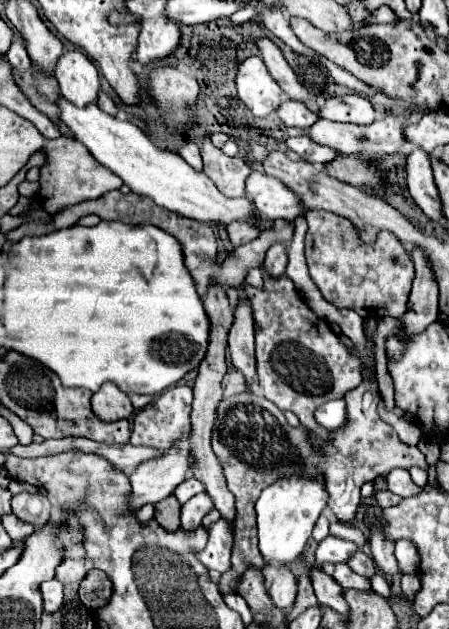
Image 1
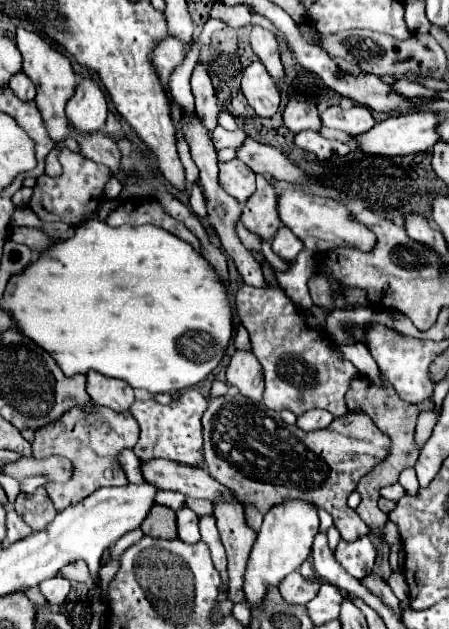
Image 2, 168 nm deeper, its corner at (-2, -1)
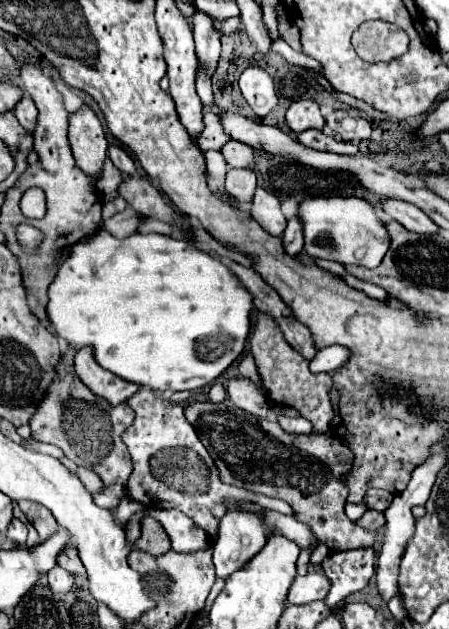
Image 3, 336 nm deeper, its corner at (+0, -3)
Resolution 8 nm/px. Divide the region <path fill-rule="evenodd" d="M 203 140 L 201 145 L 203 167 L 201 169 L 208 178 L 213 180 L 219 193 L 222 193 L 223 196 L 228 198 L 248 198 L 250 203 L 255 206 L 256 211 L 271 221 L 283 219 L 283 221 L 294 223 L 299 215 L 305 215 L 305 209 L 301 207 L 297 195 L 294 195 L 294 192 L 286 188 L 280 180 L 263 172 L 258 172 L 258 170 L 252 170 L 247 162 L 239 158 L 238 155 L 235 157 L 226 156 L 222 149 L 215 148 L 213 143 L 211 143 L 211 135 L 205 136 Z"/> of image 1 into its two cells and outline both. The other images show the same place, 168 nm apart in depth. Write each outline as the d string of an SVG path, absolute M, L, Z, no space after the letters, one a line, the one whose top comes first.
M211 135L205 136L201 145L201 168L213 180L219 193L228 198L245 197L245 181L250 175L251 167L238 155L226 156L222 149L211 143Z
M252 170L245 181L245 197L250 200L256 211L271 221L295 222L295 219L305 215L305 209L297 195L286 188L280 180L268 176L258 170Z

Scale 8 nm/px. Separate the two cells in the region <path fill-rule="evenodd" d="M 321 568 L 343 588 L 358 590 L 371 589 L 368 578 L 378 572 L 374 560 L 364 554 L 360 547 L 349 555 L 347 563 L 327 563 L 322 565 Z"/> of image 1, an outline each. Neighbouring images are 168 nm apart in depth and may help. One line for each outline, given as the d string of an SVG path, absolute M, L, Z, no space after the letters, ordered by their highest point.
M360 547L349 555L347 563L354 573L359 574L359 576L365 577L366 579L378 572L374 560L370 558L370 556L367 556L367 554L364 554Z
M327 563L321 566L324 572L327 572L338 584L341 584L343 588L354 588L358 590L371 589L371 583L365 577L359 576L354 573L348 566L348 563Z

